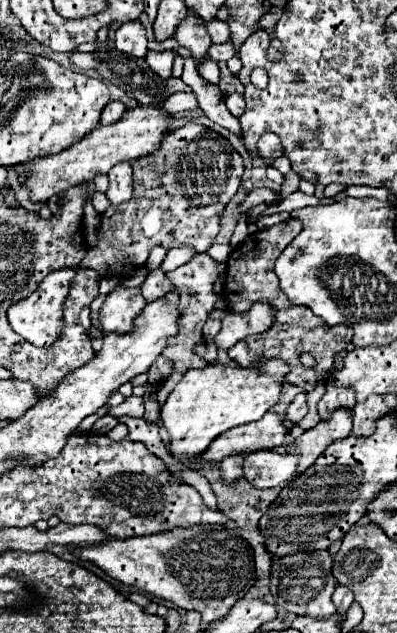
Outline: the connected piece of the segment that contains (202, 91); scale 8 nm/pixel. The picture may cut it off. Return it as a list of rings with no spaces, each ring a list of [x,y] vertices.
[[[184,58],[184,68],[181,79],[184,83],[187,83],[193,93],[197,95],[197,101],[199,101],[199,107],[203,109],[203,113],[215,121],[217,125],[233,131],[233,133],[239,133],[239,121],[225,109],[225,97],[223,93],[219,91],[219,87],[207,83],[195,67],[195,60],[193,58]]]

